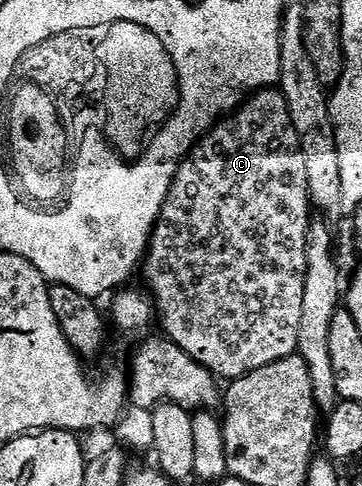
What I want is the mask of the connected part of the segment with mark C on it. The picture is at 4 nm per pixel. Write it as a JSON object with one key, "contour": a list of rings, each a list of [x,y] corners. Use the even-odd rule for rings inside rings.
{"contour":[[[269,87],[267,89],[256,90],[255,93],[251,94],[251,96],[245,100],[239,109],[235,110],[231,115],[225,116],[223,119],[217,121],[203,137],[199,138],[191,150],[190,155],[181,161],[178,171],[172,180],[170,191],[164,200],[164,206],[160,209],[156,225],[152,228],[152,237],[148,240],[148,252],[142,261],[142,273],[144,269],[144,277],[148,280],[146,289],[150,294],[150,300],[154,306],[154,313],[158,318],[158,325],[160,321],[161,327],[164,328],[164,330],[162,330],[163,336],[178,347],[182,347],[182,351],[186,351],[186,355],[190,355],[190,359],[202,363],[202,367],[206,367],[210,370],[213,377],[217,379],[223,379],[223,377],[235,379],[246,375],[250,371],[258,371],[258,367],[266,367],[278,359],[286,359],[296,353],[296,348],[298,347],[298,323],[302,323],[302,287],[306,283],[306,247],[308,246],[308,226],[310,224],[308,209],[310,210],[310,202],[308,199],[308,184],[306,183],[306,159],[302,159],[302,147],[298,143],[298,135],[290,123],[290,109],[286,107],[286,99],[281,95],[279,88]]]}

